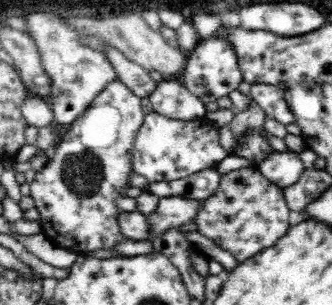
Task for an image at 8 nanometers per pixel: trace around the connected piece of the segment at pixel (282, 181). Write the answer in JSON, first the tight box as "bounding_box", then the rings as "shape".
{"bounding_box":[258,150,306,190],"shape":[[[287,150],[274,151],[273,155],[262,161],[258,170],[268,180],[276,183],[283,190],[283,188],[288,188],[288,186],[298,182],[298,179],[306,169],[298,153]]]}

